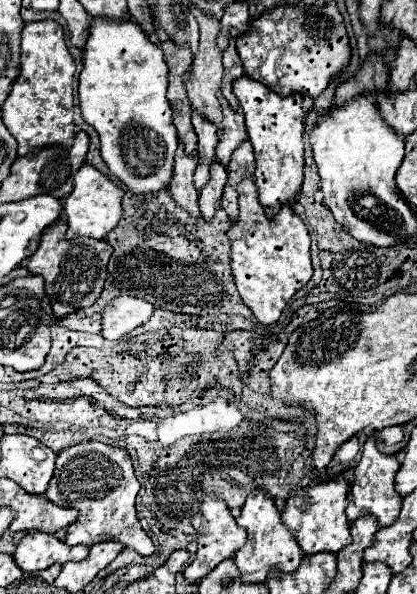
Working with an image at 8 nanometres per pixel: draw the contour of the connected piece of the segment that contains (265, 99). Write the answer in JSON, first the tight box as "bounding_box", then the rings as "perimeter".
{"bounding_box":[233,76,303,218],"perimeter":[[[247,76],[235,82],[233,94],[237,96],[247,124],[249,142],[255,150],[255,184],[259,188],[259,202],[265,208],[267,218],[273,218],[281,206],[293,204],[303,184],[303,108],[299,94],[279,96],[273,90],[267,90],[261,82],[255,82]]]}

